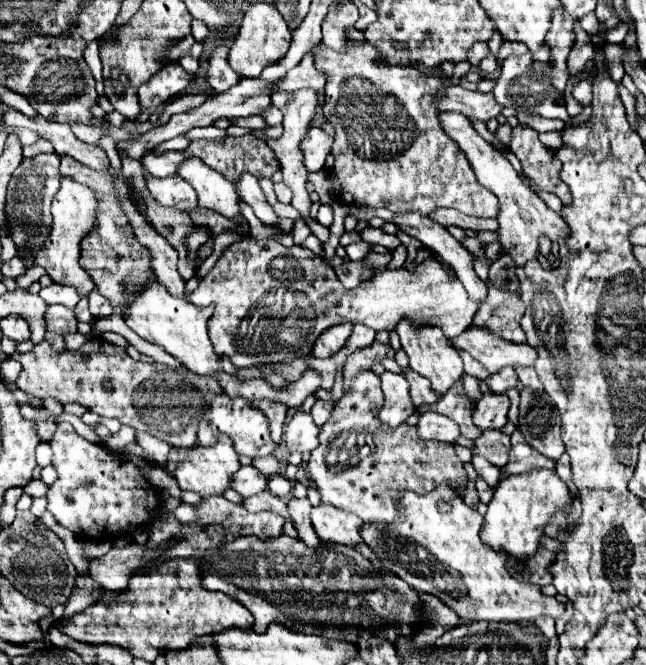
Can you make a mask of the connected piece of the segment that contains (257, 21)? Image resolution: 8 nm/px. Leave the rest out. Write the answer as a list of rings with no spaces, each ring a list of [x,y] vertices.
[[[267,3],[251,5],[241,21],[239,33],[233,41],[229,57],[227,57],[231,69],[239,77],[259,77],[267,65],[273,65],[281,57],[285,57],[285,53],[289,51],[289,45],[291,45],[291,31],[289,31],[289,27],[283,27],[283,25],[285,23],[281,19],[281,13],[273,5],[267,5]]]

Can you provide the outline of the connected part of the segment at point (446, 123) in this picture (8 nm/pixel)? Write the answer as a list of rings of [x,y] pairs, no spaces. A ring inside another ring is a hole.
[[[439,111],[439,121],[441,121],[443,131],[467,155],[477,181],[499,199],[497,241],[501,243],[501,249],[505,251],[505,255],[509,255],[515,261],[515,265],[525,265],[527,261],[537,257],[541,233],[547,235],[551,241],[557,241],[559,237],[567,237],[567,223],[563,221],[563,217],[551,211],[543,203],[543,199],[521,181],[513,165],[499,151],[495,151],[495,147],[491,147],[489,143],[483,143],[483,137],[473,129],[473,125],[469,123],[465,115],[459,115],[455,111]]]

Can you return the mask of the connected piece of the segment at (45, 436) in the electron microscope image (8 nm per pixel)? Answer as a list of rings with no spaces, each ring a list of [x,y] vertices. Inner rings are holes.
[[[49,419],[49,421],[35,421],[35,433],[37,437],[43,441],[43,443],[49,443],[53,433],[55,433],[55,423]]]

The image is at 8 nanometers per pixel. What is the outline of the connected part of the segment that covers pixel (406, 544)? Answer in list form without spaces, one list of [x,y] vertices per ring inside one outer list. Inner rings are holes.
[[[439,485],[427,495],[417,495],[413,491],[405,491],[405,495],[399,501],[397,507],[399,515],[395,521],[389,523],[363,523],[361,537],[363,543],[381,559],[383,567],[407,581],[415,591],[429,593],[439,597],[445,605],[449,605],[461,619],[465,621],[535,621],[541,615],[559,617],[565,613],[565,605],[559,603],[555,597],[547,597],[541,593],[537,585],[531,583],[519,583],[517,577],[513,577],[505,569],[507,555],[505,551],[495,551],[487,543],[481,541],[479,533],[483,527],[483,517],[469,507],[453,487]],[[437,501],[445,501],[451,505],[449,513],[441,513],[437,507]]]

